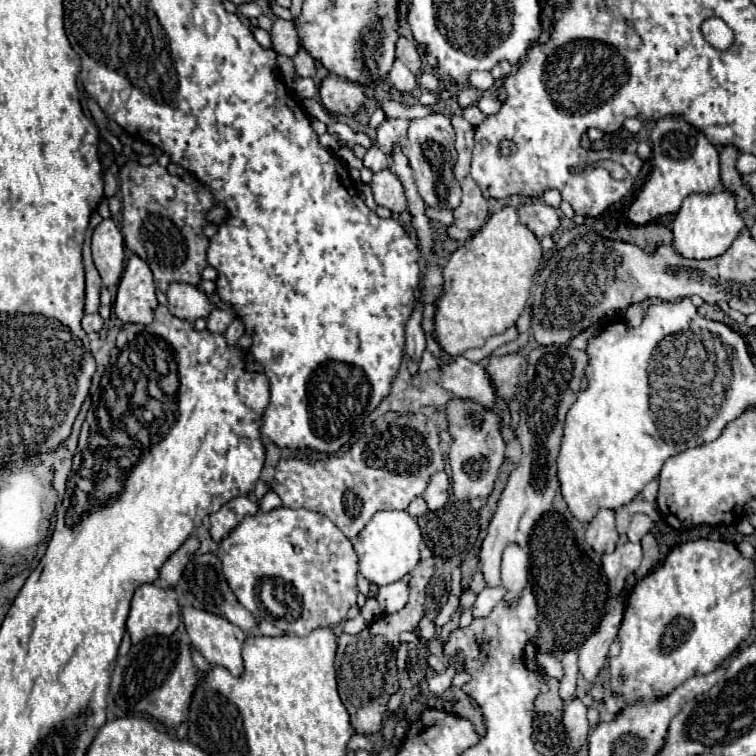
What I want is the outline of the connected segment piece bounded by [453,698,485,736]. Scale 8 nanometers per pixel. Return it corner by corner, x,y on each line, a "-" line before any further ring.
459,698
459,700
457,700
457,704
453,706
453,712
455,712
457,716
469,718
469,720
475,724
475,728
477,728
479,736
485,736
485,722
483,722
481,708
479,708
471,698

